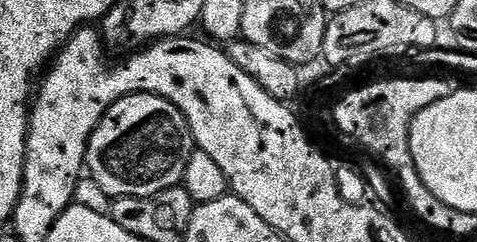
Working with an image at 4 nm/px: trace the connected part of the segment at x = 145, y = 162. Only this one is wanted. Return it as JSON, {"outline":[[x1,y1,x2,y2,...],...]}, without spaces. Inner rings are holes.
{"outline":[[128,95,123,97,115,105,111,105,111,109,99,121,99,125,95,129,95,133,89,137,89,157,87,160,88,174,99,185,99,189,103,189,111,197,151,197,163,193,167,189,178,186,185,178,185,170,187,169,187,161,191,158,195,150,193,134,189,128,189,122,183,117,183,113,175,105,171,105,171,101,167,101,158,95]]}

